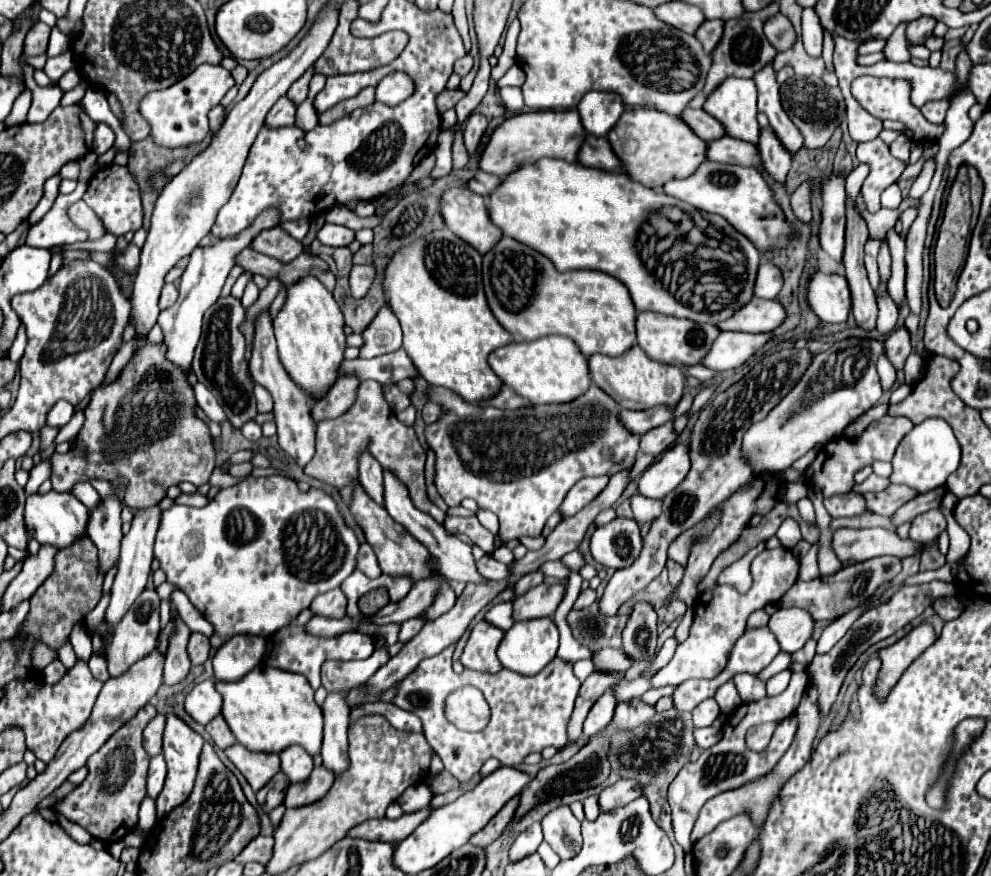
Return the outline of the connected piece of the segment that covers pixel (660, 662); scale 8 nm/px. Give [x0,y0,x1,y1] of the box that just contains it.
[644,637,678,677]

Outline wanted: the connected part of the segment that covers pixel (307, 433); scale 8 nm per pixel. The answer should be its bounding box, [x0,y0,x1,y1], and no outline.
[250,309,314,467]

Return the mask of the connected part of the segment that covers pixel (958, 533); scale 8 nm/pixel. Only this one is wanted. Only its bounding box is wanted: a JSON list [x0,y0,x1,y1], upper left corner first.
[939,504,970,563]

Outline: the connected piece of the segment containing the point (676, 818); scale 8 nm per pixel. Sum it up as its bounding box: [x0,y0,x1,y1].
[668,671,806,851]

